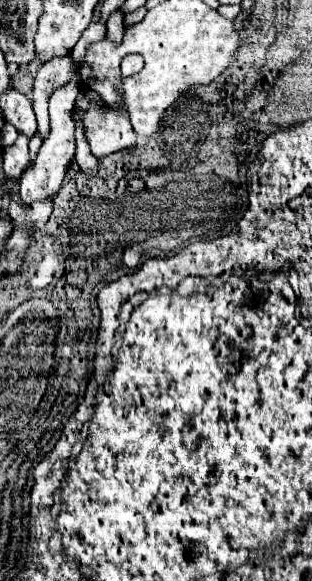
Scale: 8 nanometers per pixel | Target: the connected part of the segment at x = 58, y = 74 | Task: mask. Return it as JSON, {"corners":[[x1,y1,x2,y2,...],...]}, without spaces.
{"corners":[[70,57,66,59,52,59,50,63,44,63,34,79,34,89,32,89,32,107,38,119,38,133,34,135,34,139,29,142,30,164,36,158,42,141,48,137,50,133,50,119,48,119,48,99,50,95,64,87,66,83,70,83,72,73,76,71,76,65]]}

